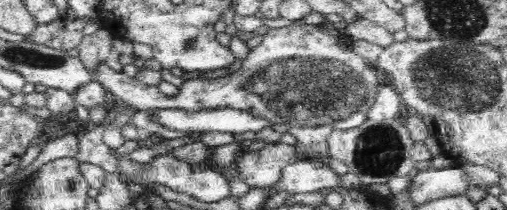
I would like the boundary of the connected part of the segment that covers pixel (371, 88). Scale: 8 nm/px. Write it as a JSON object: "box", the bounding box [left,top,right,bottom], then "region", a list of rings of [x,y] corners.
{"box":[94,24,382,159],"region":[[[288,24],[282,28],[272,28],[264,34],[259,46],[246,52],[248,56],[241,62],[242,66],[236,72],[214,80],[198,78],[183,82],[175,98],[163,96],[156,86],[146,86],[135,78],[127,77],[123,72],[115,72],[107,64],[104,64],[94,76],[106,91],[111,91],[126,105],[139,111],[180,108],[196,113],[222,111],[228,108],[246,112],[273,125],[284,124],[288,133],[296,138],[301,158],[321,159],[329,157],[328,140],[336,128],[351,130],[369,119],[369,113],[374,108],[379,88],[382,86],[378,72],[370,68],[362,56],[350,46],[340,46],[344,37],[345,34],[336,36],[312,24]]]}

